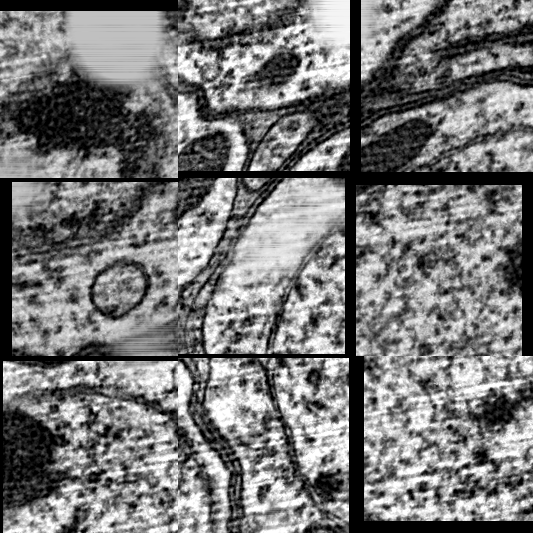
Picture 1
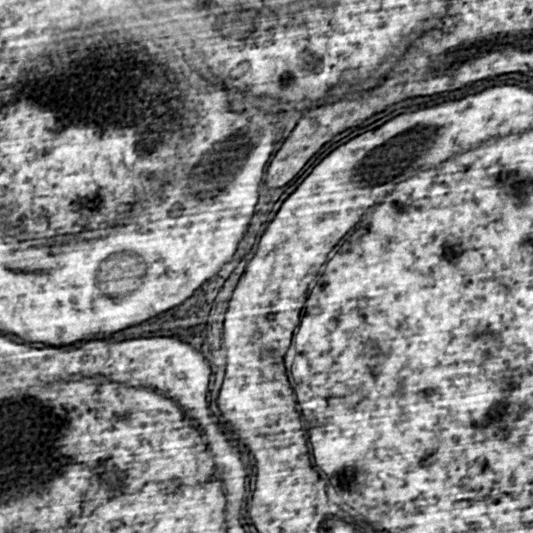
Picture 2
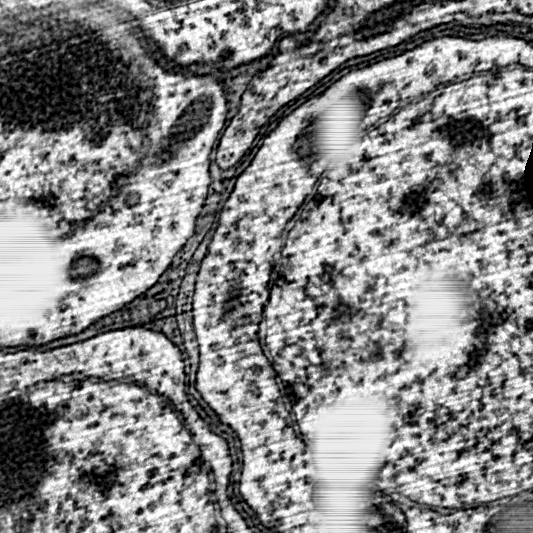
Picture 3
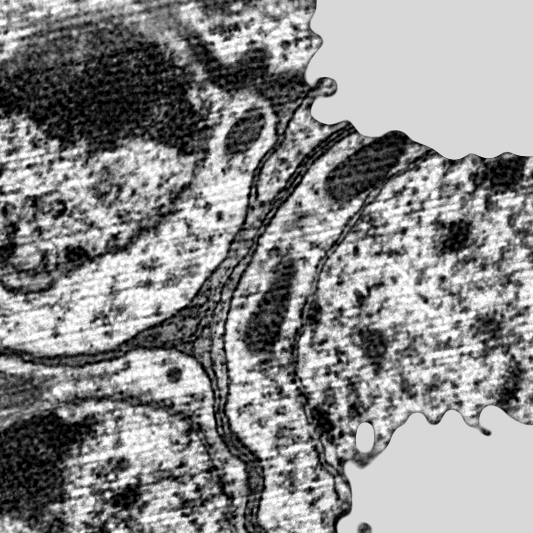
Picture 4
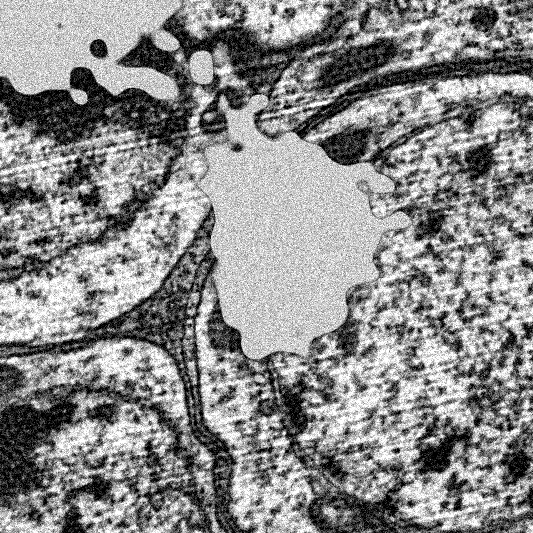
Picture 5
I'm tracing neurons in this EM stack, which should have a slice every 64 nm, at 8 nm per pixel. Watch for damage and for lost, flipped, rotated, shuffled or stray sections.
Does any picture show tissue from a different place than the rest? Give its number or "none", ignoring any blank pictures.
none

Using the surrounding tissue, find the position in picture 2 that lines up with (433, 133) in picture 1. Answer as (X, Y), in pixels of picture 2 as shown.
(444, 136)

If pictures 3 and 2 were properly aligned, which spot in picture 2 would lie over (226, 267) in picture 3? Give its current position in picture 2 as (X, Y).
(260, 289)

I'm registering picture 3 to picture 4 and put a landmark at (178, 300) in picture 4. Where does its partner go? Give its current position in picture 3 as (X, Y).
(143, 278)

